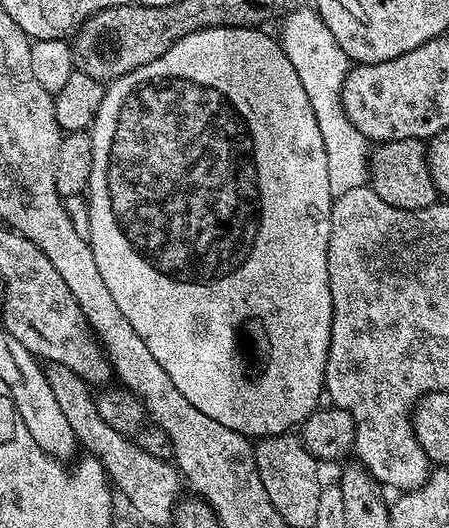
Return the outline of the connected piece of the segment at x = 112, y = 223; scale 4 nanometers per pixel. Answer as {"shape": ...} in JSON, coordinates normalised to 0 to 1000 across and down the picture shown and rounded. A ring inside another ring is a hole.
{"shape":[[[465,49],[465,51],[461,51],[461,55],[459,55],[459,57],[437,57],[437,59],[432,59],[432,61],[428,61],[428,63],[425,63],[425,64],[419,64],[419,66],[414,66],[414,68],[410,68],[410,70],[408,70],[408,72],[401,72],[401,74],[396,74],[396,76],[392,76],[392,78],[390,78],[390,80],[388,80],[388,81],[383,81],[383,85],[379,85],[379,87],[376,87],[376,89],[374,89],[374,93],[370,93],[370,95],[367,95],[367,97],[365,97],[365,100],[363,100],[363,102],[361,102],[361,104],[359,104],[359,106],[354,106],[354,108],[352,108],[352,110],[350,110],[350,112],[347,112],[347,114],[339,114],[339,116],[336,116],[336,117],[332,117],[332,119],[330,119],[330,121],[321,121],[321,123],[318,123],[318,125],[312,125],[312,127],[307,127],[307,129],[303,129],[303,131],[301,131],[301,133],[294,133],[294,134],[290,134],[290,136],[285,136],[285,138],[283,138],[283,140],[278,140],[278,142],[276,142],[276,144],[267,144],[267,146],[265,146],[265,148],[256,148],[256,150],[252,150],[252,153],[247,153],[247,155],[245,155],[245,157],[243,157],[243,161],[238,161],[238,163],[236,163],[236,178],[234,178],[234,182],[229,182],[229,184],[227,184],[227,188],[225,188],[225,189],[223,189],[223,205],[220,205],[220,206],[218,206],[218,210],[216,210],[216,212],[214,212],[214,220],[212,220],[212,222],[209,222],[209,237],[207,237],[207,239],[203,239],[203,241],[200,241],[200,244],[198,244],[198,248],[196,248],[196,252],[198,252],[198,256],[200,256],[200,273],[203,273],[203,277],[205,277],[205,326],[203,326],[203,328],[200,328],[200,348],[198,348],[198,354],[196,354],[196,369],[198,369],[198,367],[200,367],[200,443],[198,443],[198,436],[196,436],[196,456],[198,456],[198,462],[200,462],[200,468],[203,468],[203,470],[205,470],[205,485],[214,485],[214,508],[223,508],[223,525],[225,525],[225,527],[227,527],[227,528],[232,528],[232,540],[236,540],[236,544],[241,544],[241,553],[249,553],[249,568],[258,568],[258,576],[261,576],[261,580],[263,580],[263,581],[267,581],[267,591],[276,591],[276,598],[285,598],[285,614],[294,614],[294,621],[303,621],[303,636],[312,636],[312,644],[321,644],[321,652],[330,652],[330,667],[339,667],[339,674],[347,674],[347,684],[350,684],[350,686],[354,686],[354,688],[356,688],[356,697],[365,697],[365,705],[374,705],[374,714],[376,714],[376,716],[379,716],[379,718],[383,718],[383,727],[392,727],[392,735],[401,735],[401,742],[403,742],[403,746],[408,746],[408,748],[410,748],[410,752],[412,752],[412,754],[414,754],[414,756],[416,756],[416,758],[419,758],[419,765],[428,765],[428,767],[432,767],[432,769],[434,769],[434,771],[437,771],[437,773],[445,773],[445,780],[454,780],[454,788],[472,788],[472,795],[481,795],[481,803],[499,803],[499,811],[517,811],[517,813],[519,813],[519,814],[523,814],[523,816],[526,816],[526,818],[535,818],[535,820],[537,820],[537,822],[546,822],[546,824],[550,824],[550,826],[590,826],[590,824],[597,824],[597,822],[635,822],[635,820],[639,820],[639,818],[646,818],[646,816],[653,816],[653,814],[655,814],[655,813],[657,813],[657,811],[664,811],[664,809],[670,809],[670,803],[673,803],[673,797],[677,797],[677,795],[679,795],[679,792],[682,792],[682,790],[686,790],[686,788],[688,788],[688,786],[690,786],[690,782],[695,782],[695,778],[697,778],[697,777],[706,777],[706,775],[708,775],[708,771],[710,771],[710,767],[713,767],[713,763],[715,763],[715,758],[717,758],[717,750],[719,750],[719,744],[722,744],[722,733],[724,733],[724,729],[726,729],[726,684],[728,684],[728,682],[731,682],[731,659],[733,659],[733,657],[735,657],[735,638],[737,638],[737,636],[739,636],[739,553],[737,553],[737,551],[735,551],[735,540],[733,540],[733,538],[731,538],[731,477],[728,477],[728,475],[726,475],[726,472],[728,472],[728,470],[731,470],[731,447],[733,447],[733,445],[735,445],[735,419],[737,419],[737,417],[739,417],[739,394],[742,394],[742,392],[744,392],[744,377],[746,377],[746,369],[742,369],[742,367],[737,367],[737,366],[735,366],[735,335],[733,335],[733,333],[731,333],[731,288],[728,288],[728,286],[726,286],[726,282],[724,282],[724,280],[722,280],[722,261],[719,261],[719,259],[715,259],[715,258],[713,258],[713,235],[704,235],[704,212],[695,212],[695,189],[686,189],[686,174],[677,174],[677,159],[668,159],[668,144],[659,144],[659,129],[650,129],[650,121],[648,121],[648,119],[646,119],[646,116],[644,116],[644,114],[641,114],[641,110],[639,110],[639,106],[637,106],[637,102],[635,102],[635,100],[630,100],[630,98],[628,98],[628,89],[626,89],[626,85],[621,85],[621,81],[619,81],[619,80],[617,80],[617,78],[612,78],[612,74],[610,74],[610,80],[608,80],[608,76],[606,76],[606,74],[601,74],[601,72],[599,72],[599,68],[597,68],[597,66],[592,66],[592,64],[581,64],[581,63],[584,63],[584,61],[586,61],[586,59],[584,59],[584,57],[581,57],[581,55],[575,55],[575,53],[559,53],[559,51],[552,51],[552,49]]]}

